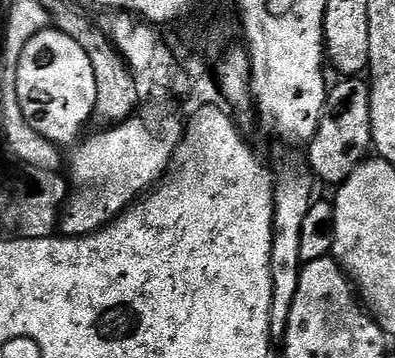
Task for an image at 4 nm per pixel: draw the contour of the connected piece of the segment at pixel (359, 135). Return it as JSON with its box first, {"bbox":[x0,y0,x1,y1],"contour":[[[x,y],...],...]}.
{"bbox":[307,76,372,188],"contour":[[[344,76],[337,86],[328,92],[324,111],[311,142],[307,143],[307,165],[312,165],[311,173],[317,179],[329,182],[332,188],[339,187],[354,172],[354,168],[369,157],[372,145],[372,125],[370,124],[370,86],[363,77]]]}

